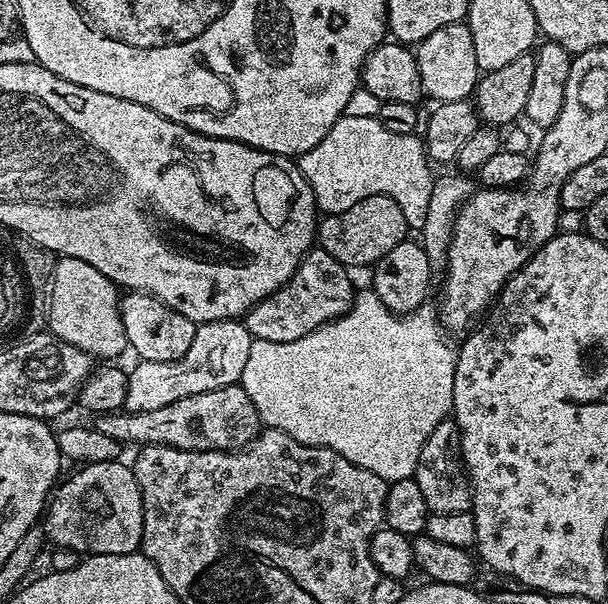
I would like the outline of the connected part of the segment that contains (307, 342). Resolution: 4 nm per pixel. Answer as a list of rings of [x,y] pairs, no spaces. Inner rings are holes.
[[[370,287],[364,289],[364,293],[363,290],[356,292],[355,302],[351,304],[348,313],[305,335],[305,339],[293,339],[293,343],[265,343],[252,340],[241,384],[249,399],[253,399],[253,407],[257,407],[259,420],[266,428],[285,431],[285,435],[297,439],[297,443],[337,451],[337,455],[349,459],[349,463],[357,463],[357,467],[365,467],[365,471],[373,471],[373,475],[381,475],[381,479],[390,483],[406,477],[414,478],[417,459],[421,459],[421,447],[425,447],[425,439],[433,435],[433,427],[437,427],[437,423],[446,421],[452,416],[453,375],[457,349],[454,344],[451,346],[447,342],[448,334],[439,323],[439,314],[434,304],[425,303],[411,313],[396,315],[393,311],[389,311],[389,307],[385,307],[385,303],[381,303],[381,299],[377,299],[374,289]]]

